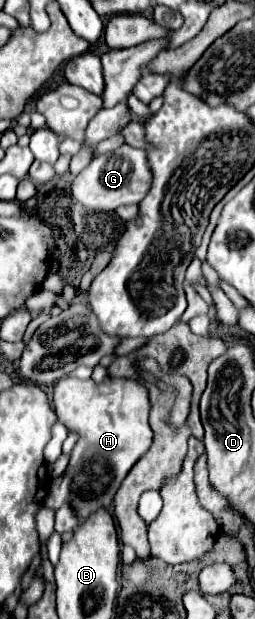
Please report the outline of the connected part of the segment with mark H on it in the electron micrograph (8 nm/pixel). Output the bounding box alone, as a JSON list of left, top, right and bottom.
[46,377,152,519]

